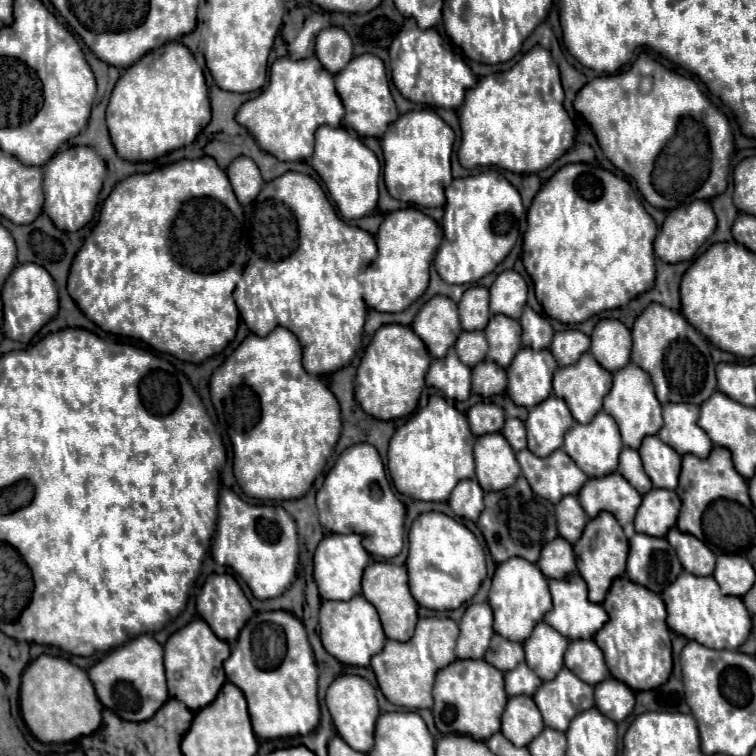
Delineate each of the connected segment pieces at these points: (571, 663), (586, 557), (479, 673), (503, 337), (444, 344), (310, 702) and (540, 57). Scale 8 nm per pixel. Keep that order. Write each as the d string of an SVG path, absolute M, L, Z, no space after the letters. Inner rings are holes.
M592 639L570 641L564 655L564 665L572 669L572 673L576 673L582 681L588 681L588 685L596 685L604 681L604 677L608 677L604 655Z
M600 513L596 519L592 519L590 525L584 529L584 533L590 533L590 529L596 529L594 545L592 547L580 547L580 541L578 541L574 545L574 549L576 549L576 557L578 557L578 571L588 585L588 599L592 603L602 603L608 589L612 587L612 581L616 577L622 577L626 571L628 539L626 539L620 523L610 513Z
M454 661L448 667L440 669L436 675L436 683L434 683L434 723L436 729L442 735L450 735L450 733L460 733L460 735L470 735L474 741L486 741L488 737L492 737L492 733L500 731L500 717L504 711L508 697L504 691L504 675L488 665L486 661Z
M492 315L488 327L484 329L484 335L488 339L488 359L496 361L496 365L506 369L512 363L512 357L522 347L520 323L504 315Z
M432 297L416 315L412 323L414 333L428 345L432 357L444 357L462 333L456 303L448 297Z
M284 610L256 613L241 630L232 649L232 655L224 663L224 671L228 681L232 681L248 701L248 713L252 721L252 729L260 739L278 739L278 737L294 737L308 735L320 723L320 705L318 705L318 669L314 661L312 647L306 639L306 629L292 613ZM271 622L280 625L286 633L286 657L280 667L272 671L262 671L254 665L251 634L257 624Z
M538 45L510 71L480 79L478 85L468 91L458 117L462 127L458 159L466 169L496 165L512 173L538 173L574 145L574 123L564 109L558 67L550 53Z

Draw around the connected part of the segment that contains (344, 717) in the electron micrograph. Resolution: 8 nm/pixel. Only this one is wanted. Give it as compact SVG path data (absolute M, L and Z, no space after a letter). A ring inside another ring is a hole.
M340 675L326 691L326 705L332 715L332 723L338 735L356 751L368 753L374 745L374 725L380 715L374 687L358 675Z

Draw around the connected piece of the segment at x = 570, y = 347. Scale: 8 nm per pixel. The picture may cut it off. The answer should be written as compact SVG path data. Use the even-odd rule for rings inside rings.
M570 329L570 331L556 333L550 349L558 365L568 367L568 365L574 365L580 359L580 355L588 351L588 345L590 345L590 337L586 337L582 331Z

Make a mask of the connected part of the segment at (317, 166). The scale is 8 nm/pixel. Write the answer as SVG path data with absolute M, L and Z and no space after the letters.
M322 125L316 131L316 147L310 165L324 181L332 201L336 203L344 219L360 219L376 211L380 163L376 155L360 139L352 137L346 129Z

